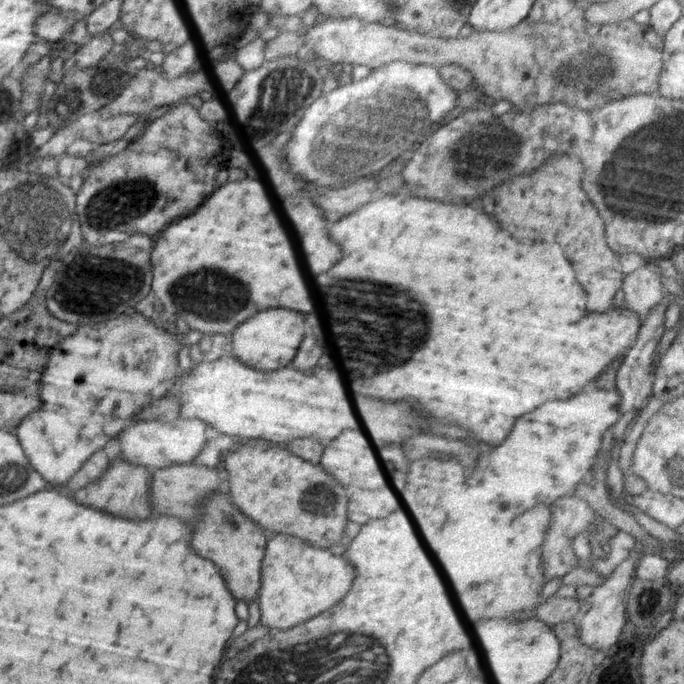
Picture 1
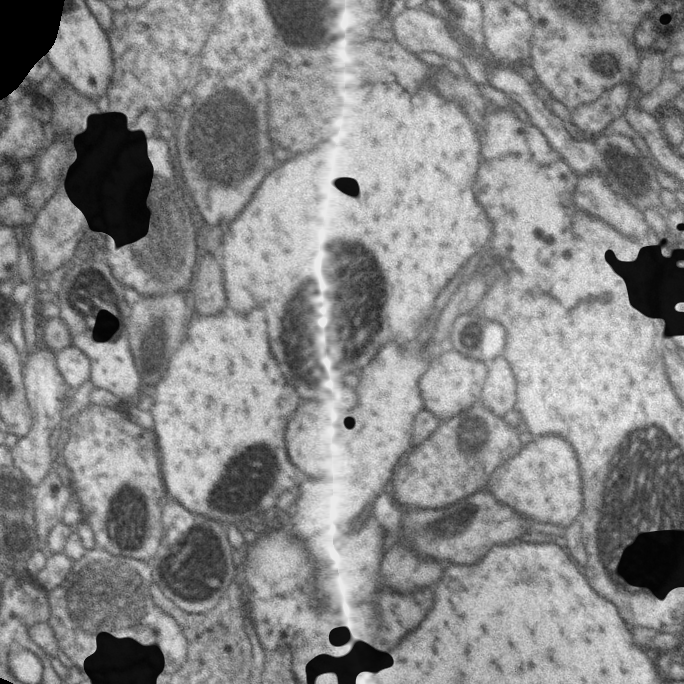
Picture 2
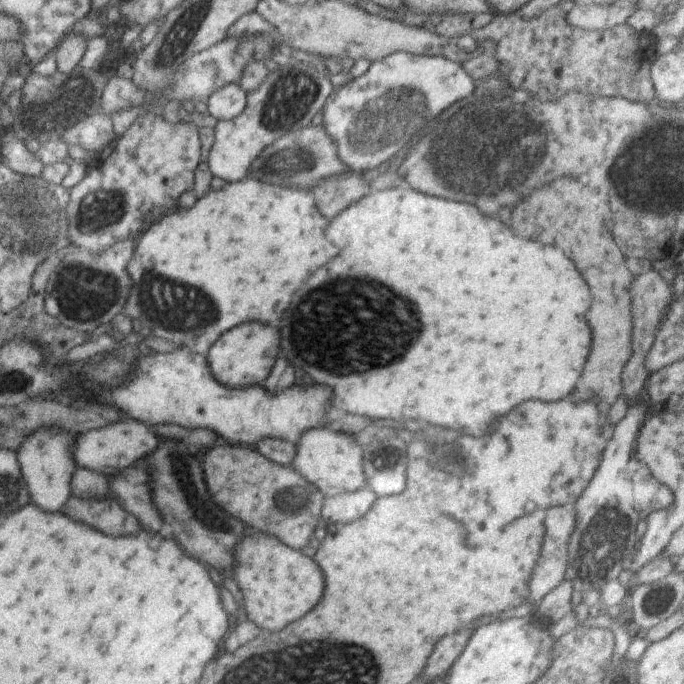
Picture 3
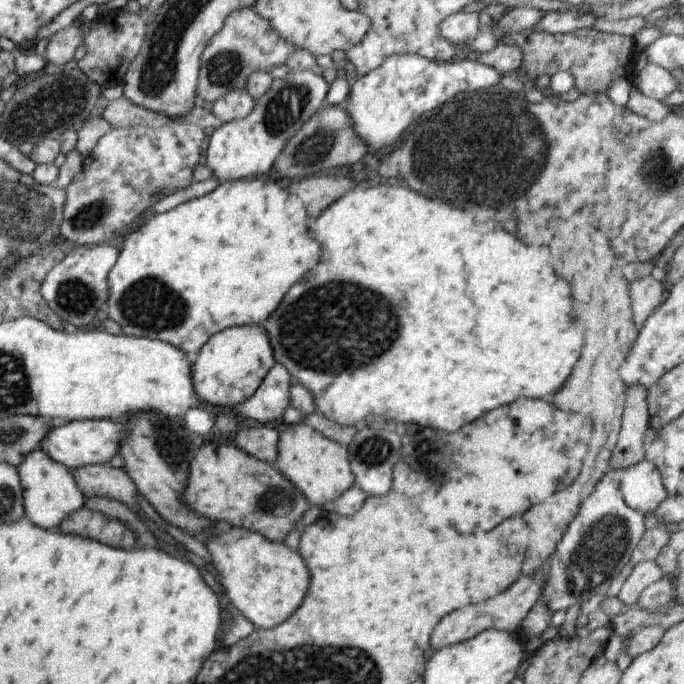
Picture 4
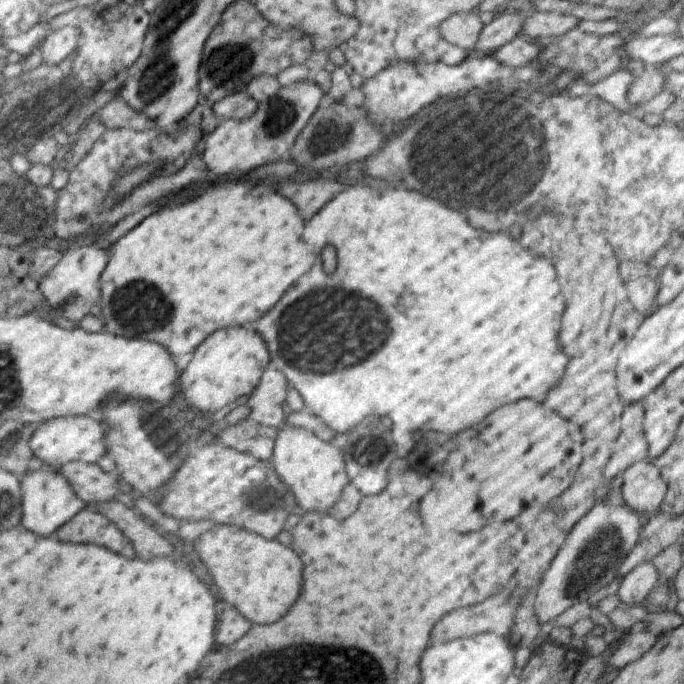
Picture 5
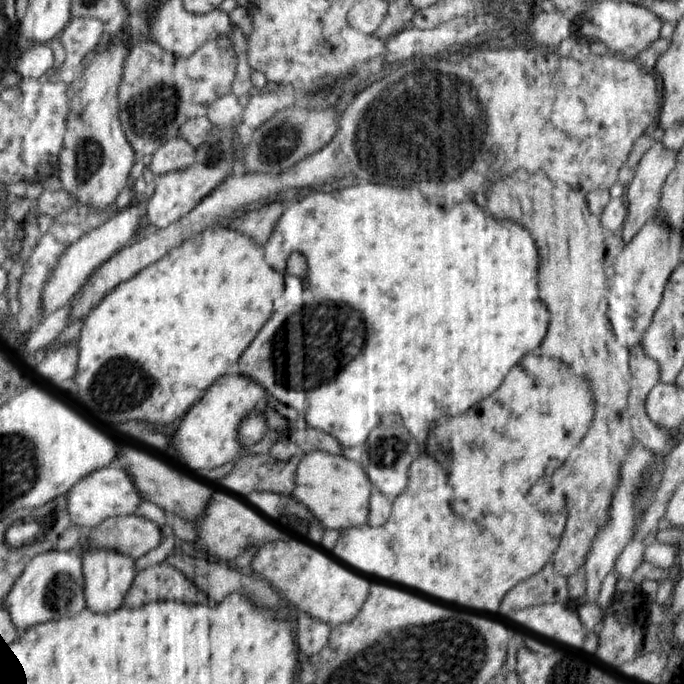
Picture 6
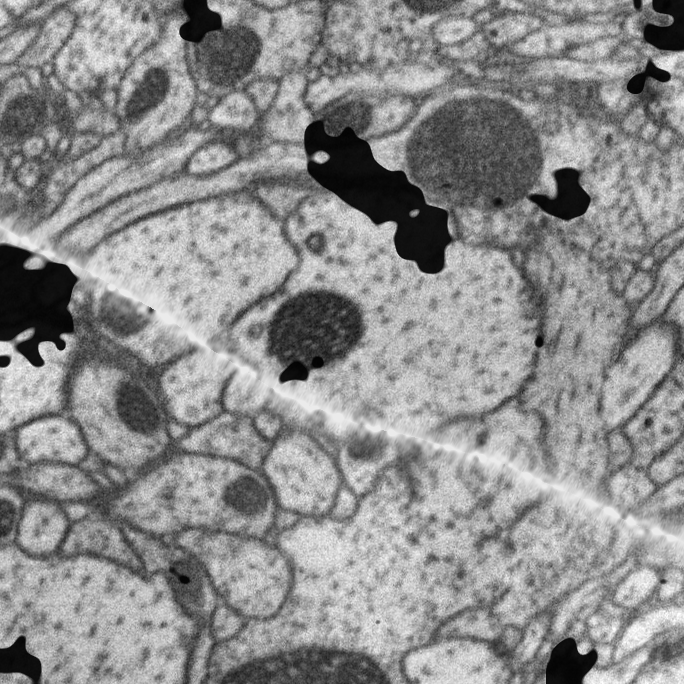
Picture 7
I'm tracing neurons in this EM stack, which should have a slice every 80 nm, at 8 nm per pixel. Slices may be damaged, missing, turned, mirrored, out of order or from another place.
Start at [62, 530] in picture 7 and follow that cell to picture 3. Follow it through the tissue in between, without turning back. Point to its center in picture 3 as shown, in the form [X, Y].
[47, 459]

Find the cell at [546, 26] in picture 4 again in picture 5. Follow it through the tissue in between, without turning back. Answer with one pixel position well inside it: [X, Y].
[540, 25]

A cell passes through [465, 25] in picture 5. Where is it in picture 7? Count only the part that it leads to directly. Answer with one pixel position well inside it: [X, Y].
[454, 30]

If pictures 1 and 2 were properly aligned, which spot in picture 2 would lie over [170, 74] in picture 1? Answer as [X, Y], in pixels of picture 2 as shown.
[29, 425]

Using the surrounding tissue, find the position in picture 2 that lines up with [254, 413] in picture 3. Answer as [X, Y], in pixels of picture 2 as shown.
[372, 442]

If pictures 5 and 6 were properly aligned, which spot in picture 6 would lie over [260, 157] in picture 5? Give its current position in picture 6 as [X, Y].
[208, 194]

